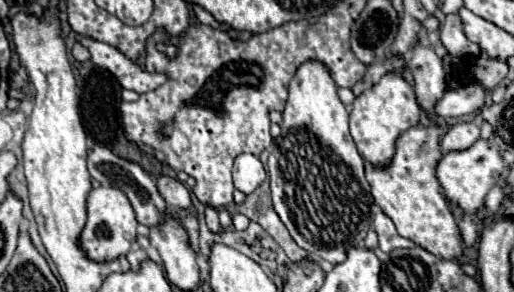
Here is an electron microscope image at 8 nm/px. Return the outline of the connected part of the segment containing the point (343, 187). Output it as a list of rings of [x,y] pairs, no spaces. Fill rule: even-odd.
[[[322,63],[300,65],[288,91],[282,133],[274,139],[276,151],[268,157],[274,211],[290,237],[310,257],[338,265],[346,259],[348,245],[364,245],[364,237],[372,227],[370,207],[374,197],[364,177],[364,161],[348,129],[348,111],[340,103],[336,83]]]

